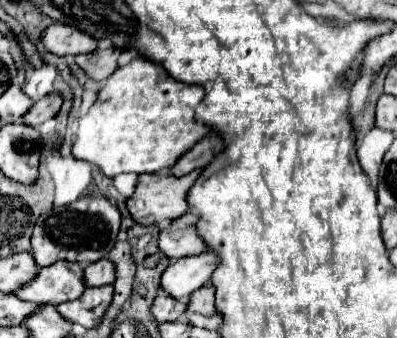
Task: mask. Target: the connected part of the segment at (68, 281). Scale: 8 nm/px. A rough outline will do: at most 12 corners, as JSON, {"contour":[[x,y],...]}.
{"contour":[[58,261],[16,297],[60,305],[86,291],[84,269]]}

